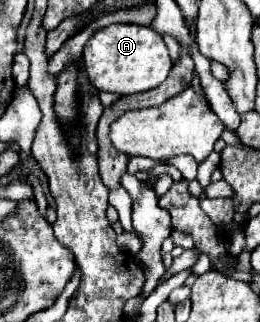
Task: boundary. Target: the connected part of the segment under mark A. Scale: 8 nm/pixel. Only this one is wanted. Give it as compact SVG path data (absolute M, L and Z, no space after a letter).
M111 24L97 30L85 44L83 62L89 82L99 92L117 92L121 96L157 88L173 66L163 36L153 28L139 24Z

